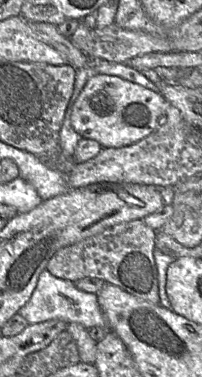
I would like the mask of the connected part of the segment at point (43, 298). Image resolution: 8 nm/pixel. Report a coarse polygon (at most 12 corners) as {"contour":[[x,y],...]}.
{"contour":[[47,269],[18,313],[108,329],[96,293]]}

